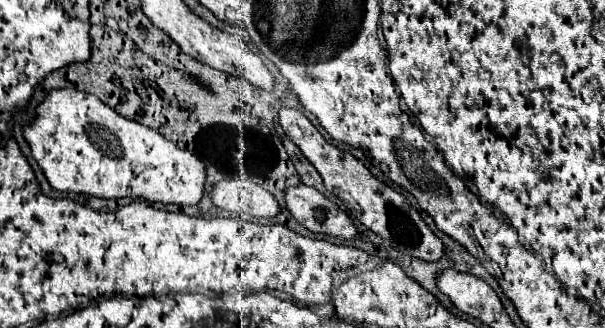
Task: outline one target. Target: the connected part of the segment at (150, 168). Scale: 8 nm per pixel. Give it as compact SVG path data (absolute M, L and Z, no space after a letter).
M75 88L47 92L43 102L35 108L35 118L23 126L23 138L27 140L33 158L43 170L47 182L57 192L89 194L97 198L131 196L131 198L145 198L151 202L179 204L179 206L197 204L203 196L205 168L203 164L199 164L197 156L177 148L175 144L159 136L159 132L119 116L97 96L79 92Z

